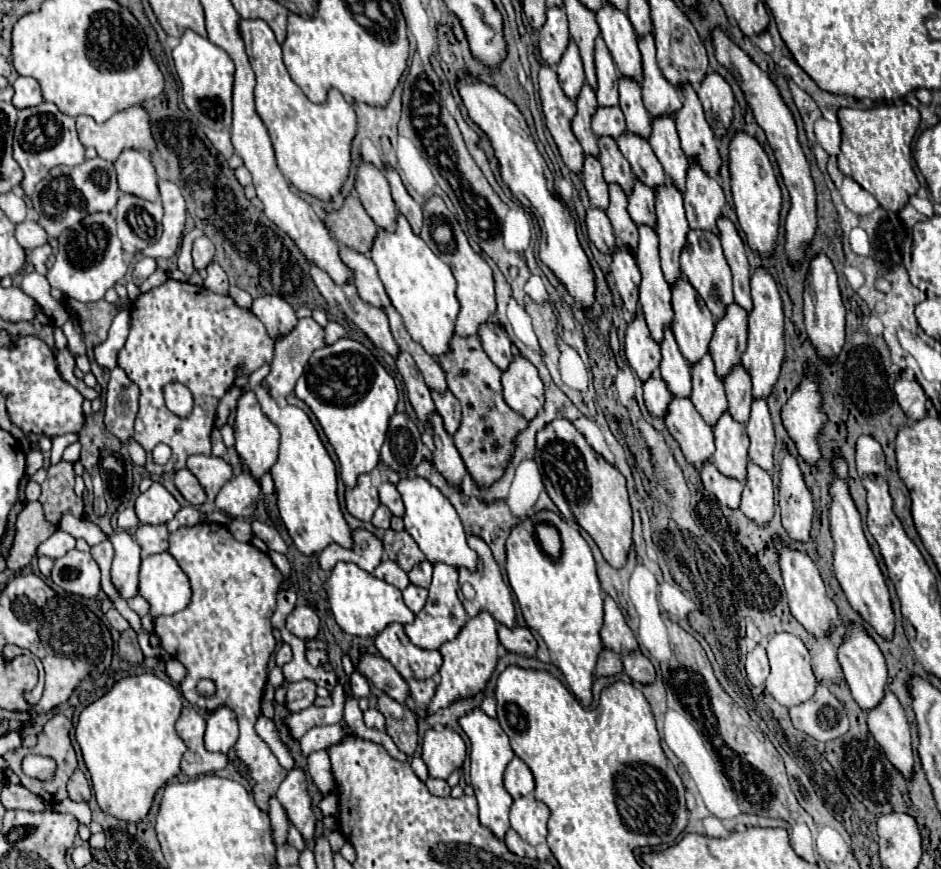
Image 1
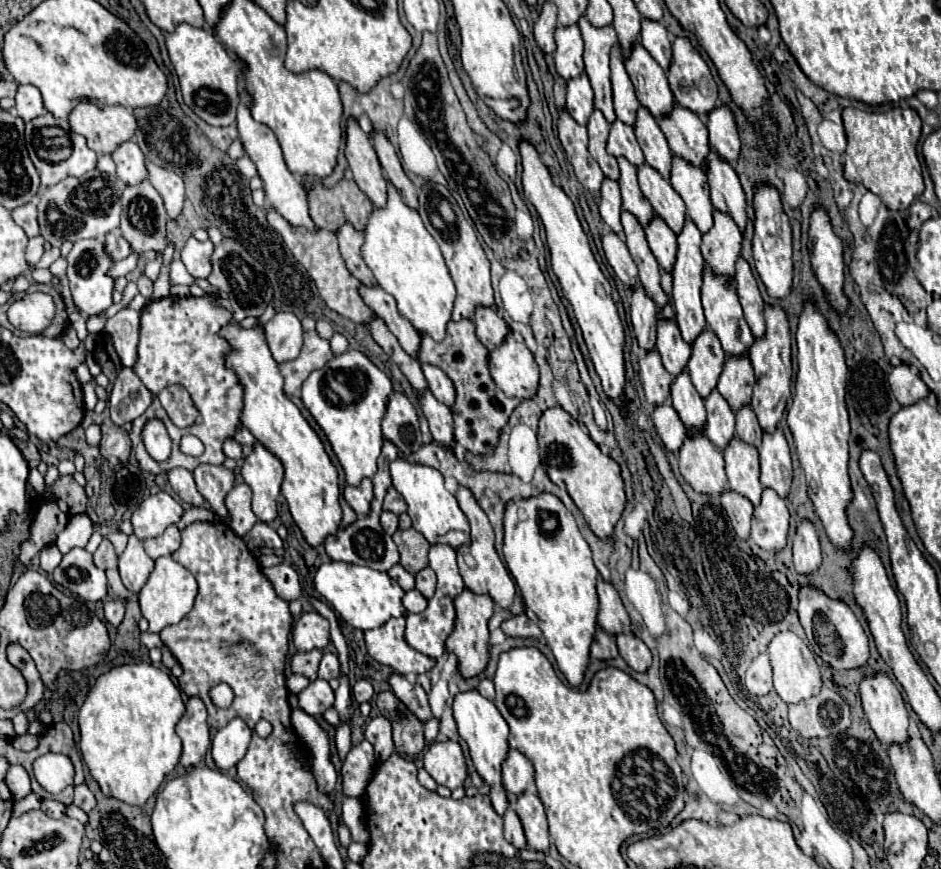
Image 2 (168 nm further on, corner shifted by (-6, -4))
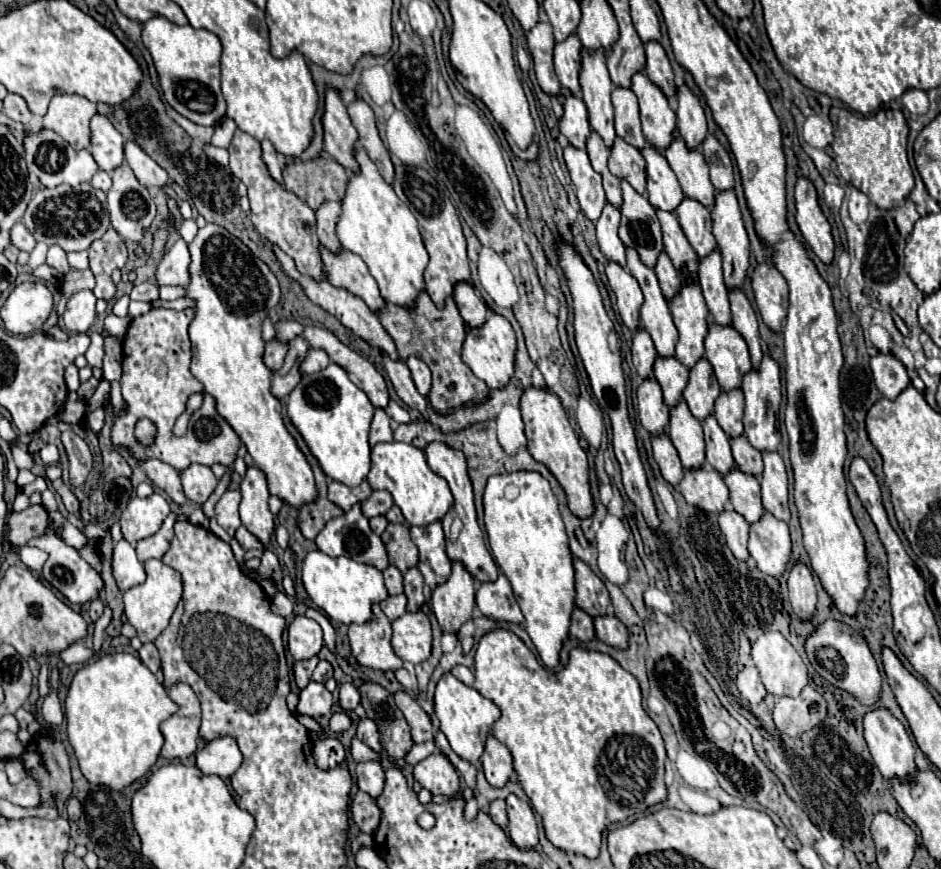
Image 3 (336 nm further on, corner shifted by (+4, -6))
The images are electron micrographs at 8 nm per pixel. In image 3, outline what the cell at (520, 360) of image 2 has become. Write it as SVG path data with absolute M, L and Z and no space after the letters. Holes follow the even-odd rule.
M488 309L484 325L470 327L468 333L466 333L464 347L462 347L464 363L490 389L498 389L498 387L504 387L510 381L512 373L514 373L514 355L516 355L516 337L514 337L512 325L508 323L508 319L504 319L502 315Z

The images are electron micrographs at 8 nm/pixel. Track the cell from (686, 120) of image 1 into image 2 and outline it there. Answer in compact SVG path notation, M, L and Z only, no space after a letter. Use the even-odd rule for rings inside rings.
M714 149L706 155L706 175L710 185L712 205L724 213L730 213L740 229L746 225L746 199L736 171L728 161L722 161Z

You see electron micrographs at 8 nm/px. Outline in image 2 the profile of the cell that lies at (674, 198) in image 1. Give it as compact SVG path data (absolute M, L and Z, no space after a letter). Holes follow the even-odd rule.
M686 219L686 225L682 227L682 233L678 233L678 255L676 255L676 263L674 263L674 269L672 269L672 277L674 277L672 301L674 301L676 315L678 315L676 317L678 327L680 327L686 343L692 343L706 329L706 319L704 319L704 311L702 311L702 305L700 305L702 269L704 269L704 259L702 259L702 253L700 253L700 231L690 219Z

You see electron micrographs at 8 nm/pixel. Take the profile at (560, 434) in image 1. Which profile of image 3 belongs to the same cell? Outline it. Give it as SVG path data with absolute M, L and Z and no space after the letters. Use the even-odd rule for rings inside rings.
M530 385L524 389L520 397L520 411L522 411L524 431L528 439L528 451L536 461L544 463L554 473L558 483L564 487L570 511L580 519L588 517L594 511L590 485L588 485L588 459L584 449L580 447L576 431L572 429L566 417L560 397L548 389L536 389Z

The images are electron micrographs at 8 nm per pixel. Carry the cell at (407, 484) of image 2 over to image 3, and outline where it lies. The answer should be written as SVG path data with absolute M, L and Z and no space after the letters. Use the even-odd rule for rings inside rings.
M376 443L372 447L372 469L368 473L368 483L372 489L390 491L394 503L402 509L410 525L424 527L436 519L442 519L446 511L452 507L452 493L448 491L446 479L436 475L436 471L428 467L422 449L412 447L408 443Z

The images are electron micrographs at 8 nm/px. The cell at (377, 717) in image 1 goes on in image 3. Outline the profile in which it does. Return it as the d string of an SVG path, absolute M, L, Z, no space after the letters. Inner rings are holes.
M360 719L358 729L356 729L356 737L362 739L368 747L372 747L374 751L380 751L380 737L378 737L378 729L376 723L372 719Z

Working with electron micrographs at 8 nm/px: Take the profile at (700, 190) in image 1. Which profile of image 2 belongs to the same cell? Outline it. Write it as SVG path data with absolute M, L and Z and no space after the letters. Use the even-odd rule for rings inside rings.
M714 209L714 225L702 235L702 255L706 265L718 275L734 277L734 261L740 255L742 233L726 213Z

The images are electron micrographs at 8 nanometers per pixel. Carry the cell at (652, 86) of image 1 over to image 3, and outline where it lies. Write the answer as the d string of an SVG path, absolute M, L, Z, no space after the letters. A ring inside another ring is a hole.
M676 131L672 145L664 151L664 157L668 159L672 171L676 173L684 195L690 199L696 199L706 209L712 209L716 189L710 183L708 165L706 165L702 153L684 147L684 141L680 139L680 135Z

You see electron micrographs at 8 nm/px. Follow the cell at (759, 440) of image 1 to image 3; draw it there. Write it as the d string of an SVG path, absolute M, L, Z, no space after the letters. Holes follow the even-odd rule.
M762 453L762 457L764 457L764 475L760 477L760 485L764 509L780 521L790 521L788 475L784 461L778 453Z

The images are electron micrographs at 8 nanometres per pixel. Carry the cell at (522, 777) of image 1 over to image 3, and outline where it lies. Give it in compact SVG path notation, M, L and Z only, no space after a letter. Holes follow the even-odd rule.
M488 735L480 761L482 761L482 771L488 779L488 783L494 787L504 787L508 783L508 779L514 777L512 753L494 735Z

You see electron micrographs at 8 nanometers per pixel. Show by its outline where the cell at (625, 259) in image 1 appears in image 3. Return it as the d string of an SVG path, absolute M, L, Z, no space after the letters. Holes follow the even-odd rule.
M640 327L634 333L634 345L632 345L632 361L636 367L636 373L642 379L650 379L652 377L652 363L656 361L656 349L654 343L650 339L650 335Z

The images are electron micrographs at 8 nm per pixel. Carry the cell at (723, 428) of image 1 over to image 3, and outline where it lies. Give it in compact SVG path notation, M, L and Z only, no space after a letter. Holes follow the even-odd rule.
M734 469L724 477L730 489L730 505L736 513L740 513L748 523L756 523L764 515L762 499L760 499L760 483L756 477Z

